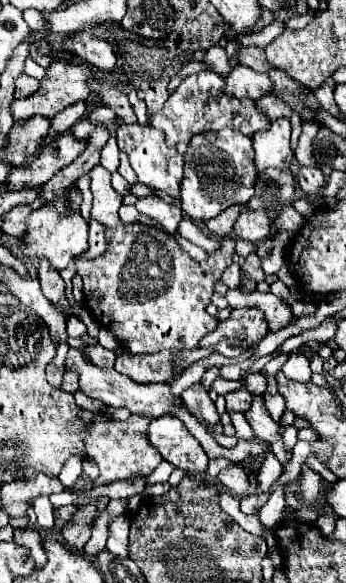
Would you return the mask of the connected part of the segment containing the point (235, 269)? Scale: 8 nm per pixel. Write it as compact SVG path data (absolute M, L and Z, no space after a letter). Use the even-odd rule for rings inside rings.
M232 263L232 265L224 271L222 281L224 281L230 289L236 289L238 283L240 283L240 265L238 265L238 263Z

